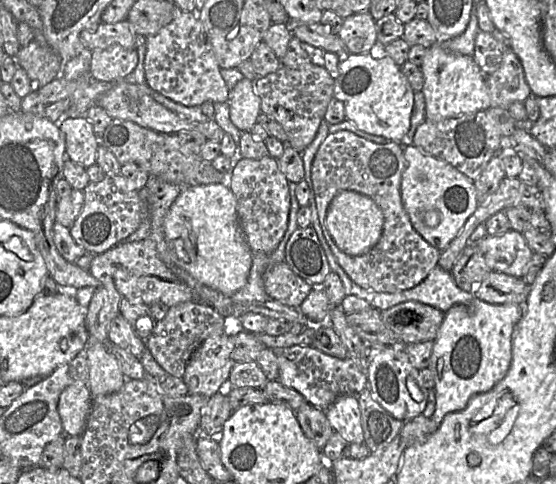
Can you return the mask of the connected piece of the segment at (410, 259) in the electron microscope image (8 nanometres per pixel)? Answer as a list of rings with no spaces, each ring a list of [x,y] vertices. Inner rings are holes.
[[[341,130],[329,133],[314,157],[311,178],[318,218],[324,238],[337,263],[346,275],[365,290],[396,293],[421,283],[438,266],[441,251],[430,245],[412,226],[401,199],[401,177],[405,168],[403,148],[399,143],[378,144]],[[342,190],[370,197],[382,210],[384,225],[377,244],[366,254],[351,256],[335,243],[327,228],[330,202]]]

